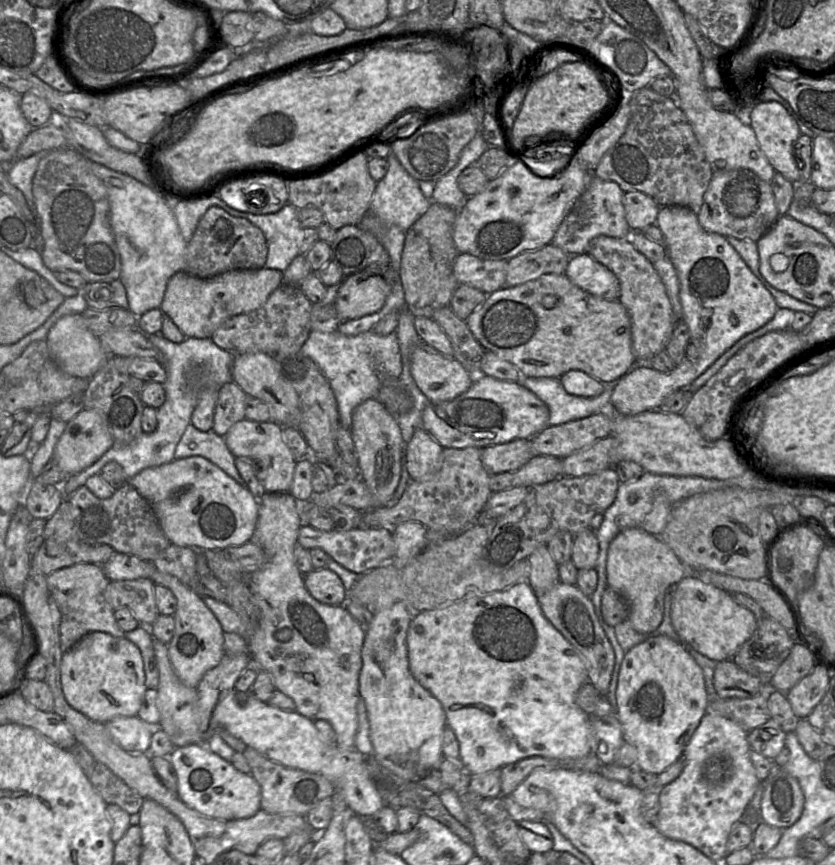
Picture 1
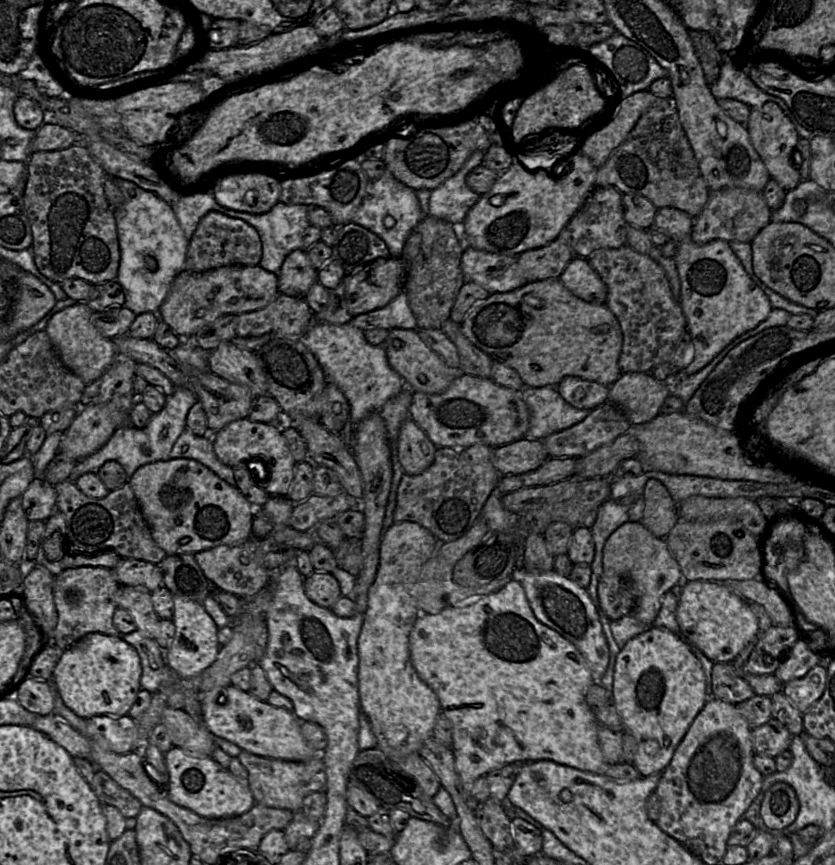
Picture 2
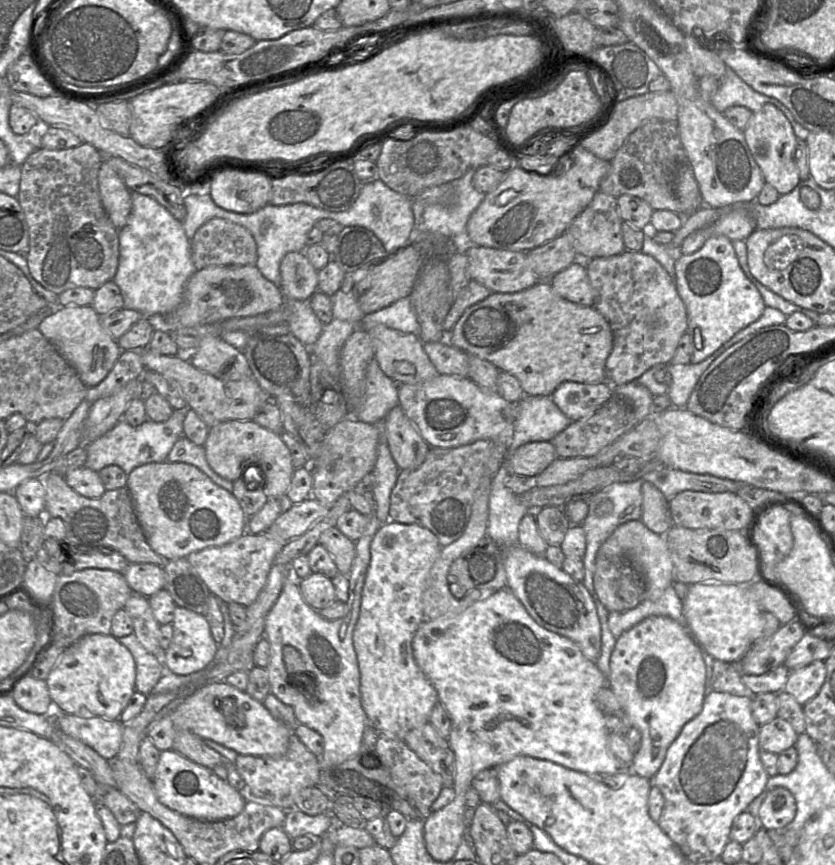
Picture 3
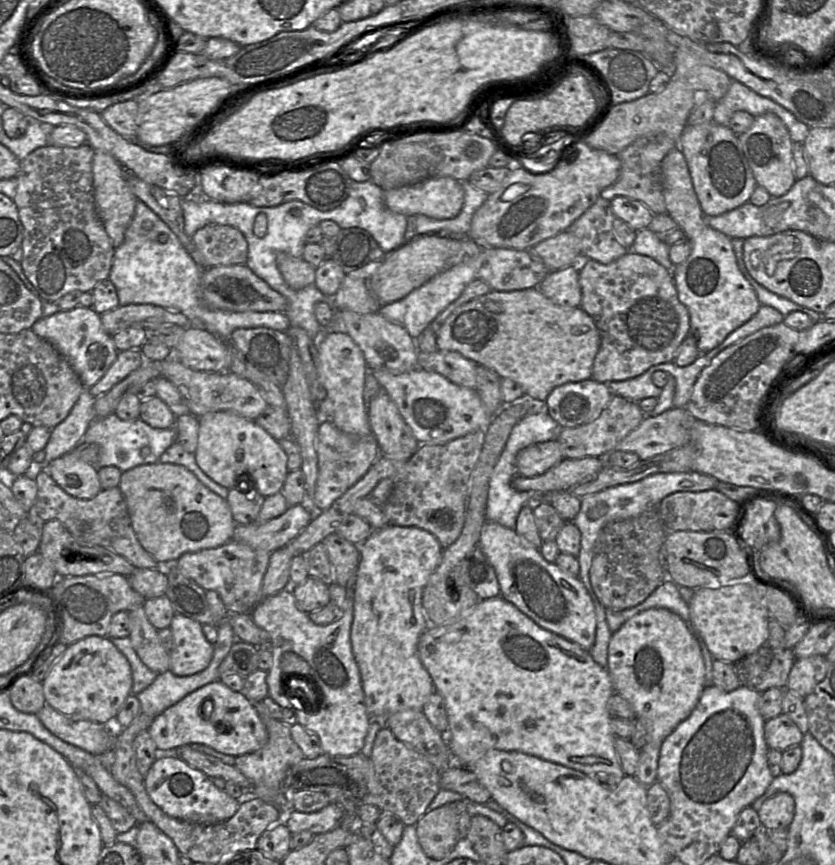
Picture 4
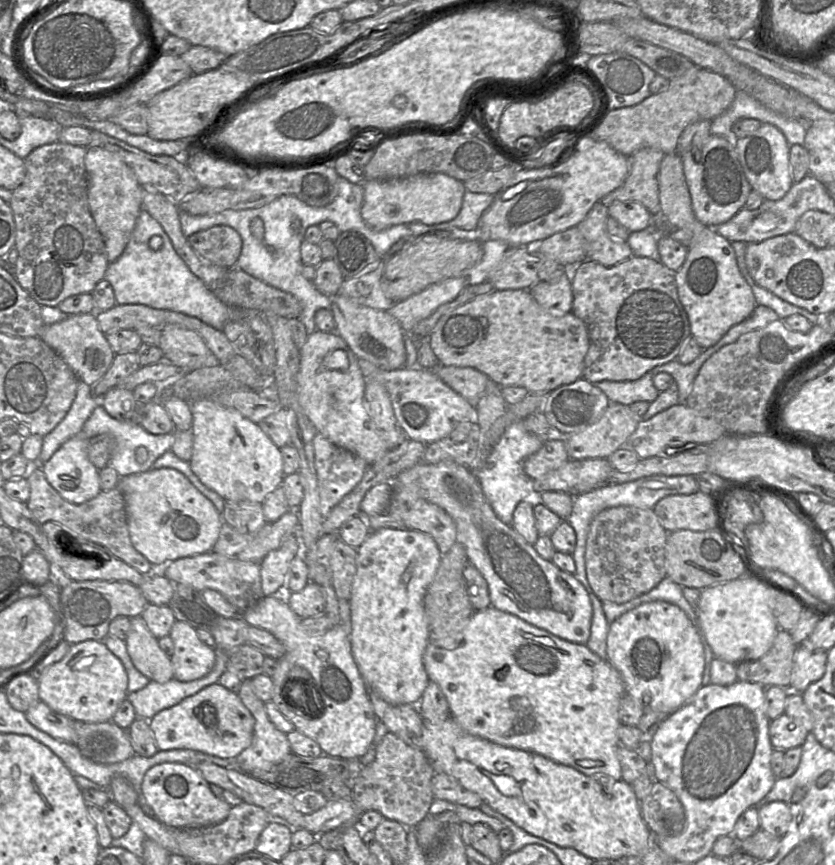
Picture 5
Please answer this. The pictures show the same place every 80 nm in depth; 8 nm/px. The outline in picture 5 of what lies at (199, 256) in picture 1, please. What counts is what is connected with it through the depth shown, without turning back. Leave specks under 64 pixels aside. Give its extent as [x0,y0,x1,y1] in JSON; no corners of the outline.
[188,225,242,269]

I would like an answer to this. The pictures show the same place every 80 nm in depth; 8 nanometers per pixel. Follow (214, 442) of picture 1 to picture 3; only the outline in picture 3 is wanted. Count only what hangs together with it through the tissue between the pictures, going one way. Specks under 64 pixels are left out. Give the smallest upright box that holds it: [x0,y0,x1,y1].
[167,436,233,492]

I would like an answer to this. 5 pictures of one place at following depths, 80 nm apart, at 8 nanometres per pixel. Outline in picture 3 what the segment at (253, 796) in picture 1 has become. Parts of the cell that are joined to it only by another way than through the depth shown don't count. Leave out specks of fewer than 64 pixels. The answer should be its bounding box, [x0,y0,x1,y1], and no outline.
[152,749,247,821]

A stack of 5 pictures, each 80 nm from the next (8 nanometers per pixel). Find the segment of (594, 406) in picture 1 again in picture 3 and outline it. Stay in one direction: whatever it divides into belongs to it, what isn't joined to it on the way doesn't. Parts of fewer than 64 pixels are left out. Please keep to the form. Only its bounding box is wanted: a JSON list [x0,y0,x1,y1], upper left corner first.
[507,396,572,455]

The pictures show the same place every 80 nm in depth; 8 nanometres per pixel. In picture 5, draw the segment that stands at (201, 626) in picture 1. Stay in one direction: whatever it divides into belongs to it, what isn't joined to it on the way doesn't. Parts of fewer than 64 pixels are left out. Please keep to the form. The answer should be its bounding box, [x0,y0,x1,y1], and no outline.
[169,620,216,682]

